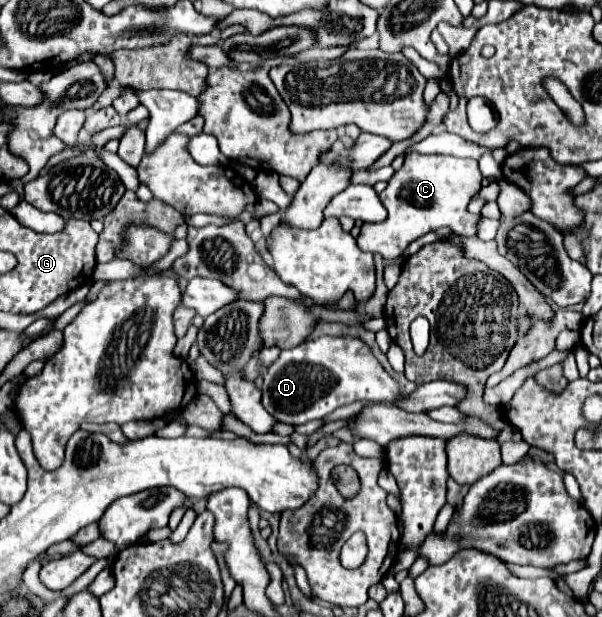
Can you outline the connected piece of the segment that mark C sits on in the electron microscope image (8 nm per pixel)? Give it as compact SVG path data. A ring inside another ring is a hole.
M410 151L404 155L404 165L392 175L388 187L382 191L382 203L388 209L388 219L374 225L364 223L356 243L362 251L380 253L390 261L400 257L412 241L440 227L450 227L458 235L474 237L482 215L472 215L468 211L468 203L480 187L482 173L478 169L478 161Z

